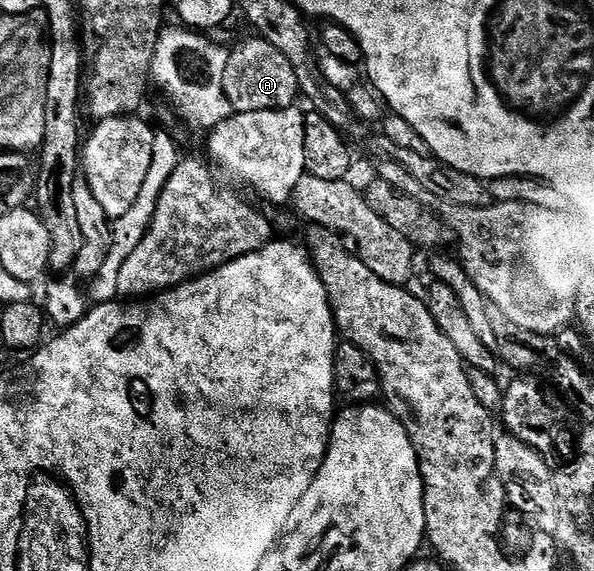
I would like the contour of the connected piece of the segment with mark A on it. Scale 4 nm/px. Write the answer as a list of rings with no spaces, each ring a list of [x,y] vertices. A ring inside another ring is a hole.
[[[253,37],[229,48],[224,74],[224,93],[231,102],[234,113],[256,113],[257,111],[279,111],[295,106],[300,99],[296,69],[276,45],[267,39]]]

